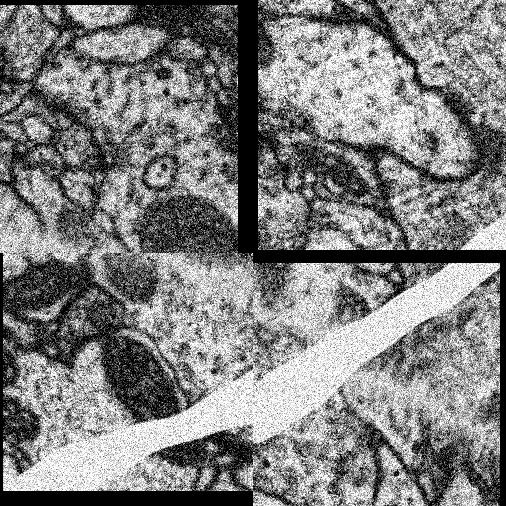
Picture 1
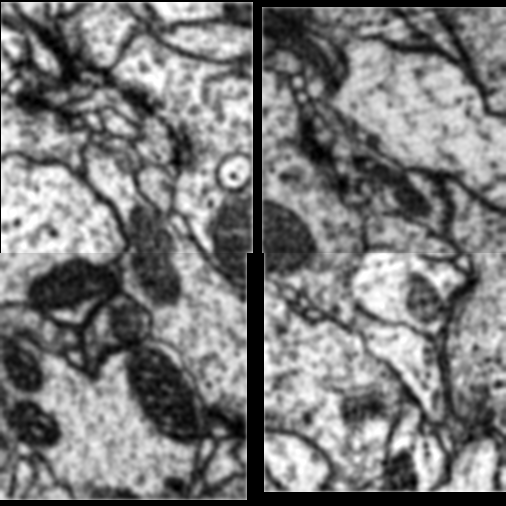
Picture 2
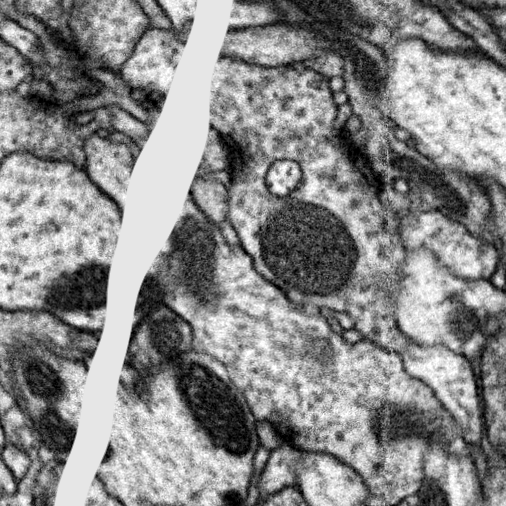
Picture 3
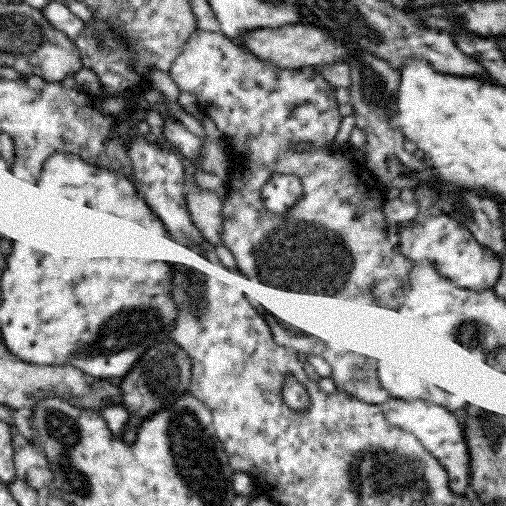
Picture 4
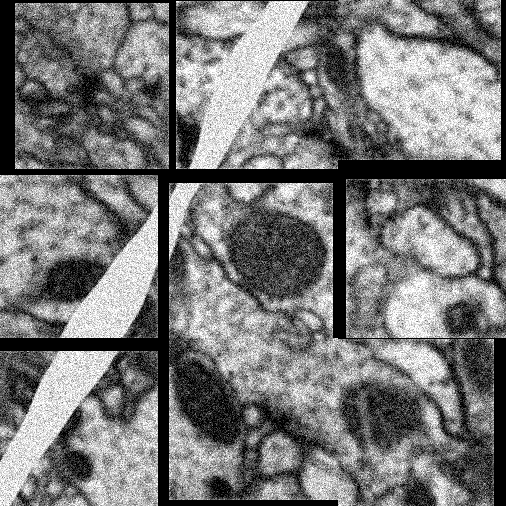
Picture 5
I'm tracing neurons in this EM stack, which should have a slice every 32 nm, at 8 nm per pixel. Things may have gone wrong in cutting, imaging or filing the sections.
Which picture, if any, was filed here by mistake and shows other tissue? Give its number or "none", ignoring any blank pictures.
none

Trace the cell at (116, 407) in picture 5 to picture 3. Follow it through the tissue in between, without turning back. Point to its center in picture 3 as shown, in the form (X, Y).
(127, 374)

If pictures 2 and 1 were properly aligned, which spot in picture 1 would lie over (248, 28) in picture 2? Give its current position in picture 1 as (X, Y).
(165, 26)

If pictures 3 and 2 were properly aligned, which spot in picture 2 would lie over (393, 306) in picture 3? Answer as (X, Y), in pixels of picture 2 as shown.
(354, 286)

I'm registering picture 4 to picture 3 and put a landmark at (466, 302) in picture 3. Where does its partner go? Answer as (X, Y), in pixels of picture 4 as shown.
(466, 311)

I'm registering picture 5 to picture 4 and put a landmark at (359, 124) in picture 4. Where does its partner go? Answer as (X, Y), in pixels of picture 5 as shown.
(331, 103)

